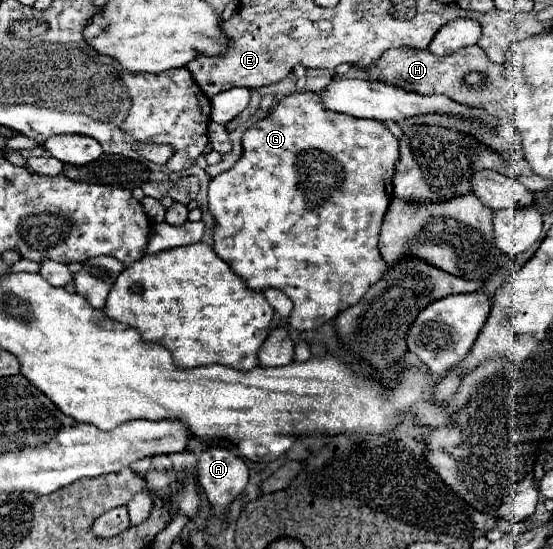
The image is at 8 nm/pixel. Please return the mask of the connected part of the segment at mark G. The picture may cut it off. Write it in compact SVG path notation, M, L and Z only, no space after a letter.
M294 93L280 99L278 107L272 109L272 113L264 119L260 119L256 125L252 125L244 137L242 137L242 155L234 163L232 169L216 175L210 181L208 187L208 211L214 219L214 251L218 257L222 257L226 263L232 265L232 269L244 279L248 289L264 293L266 289L278 289L286 293L292 303L292 315L290 315L290 329L296 331L312 331L334 319L344 307L350 307L352 303L360 301L362 295L368 291L372 283L376 283L386 273L386 263L378 249L378 233L384 219L384 213L390 205L392 193L392 177L396 171L398 161L398 139L380 123L372 119L358 119L346 113L334 113L320 105L320 97L316 93Z

